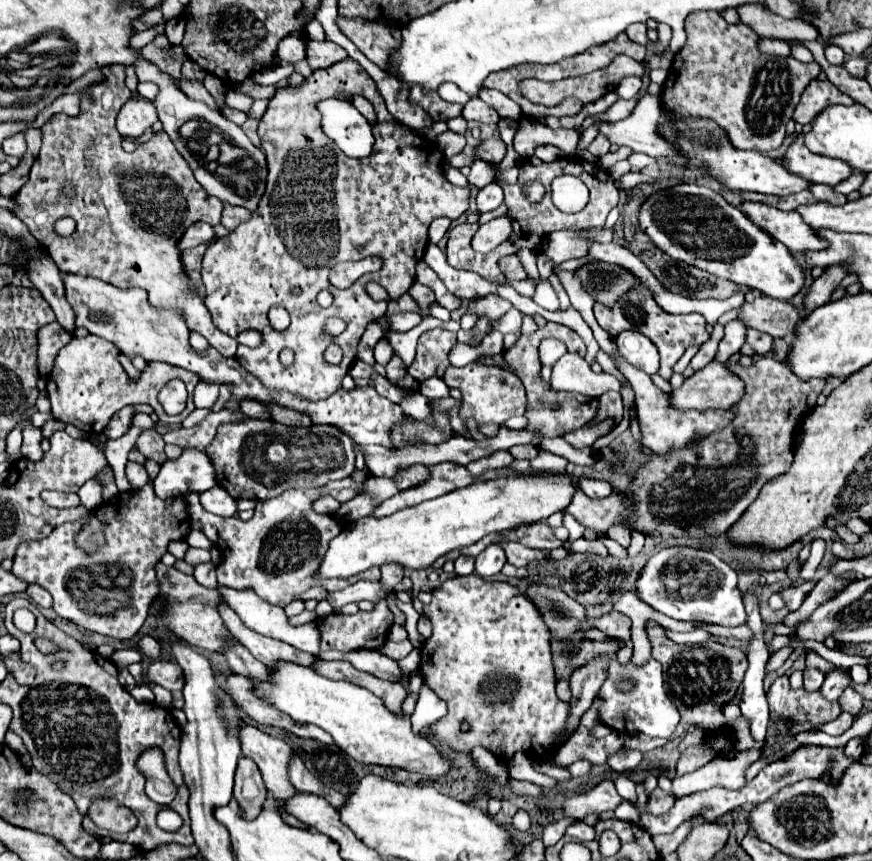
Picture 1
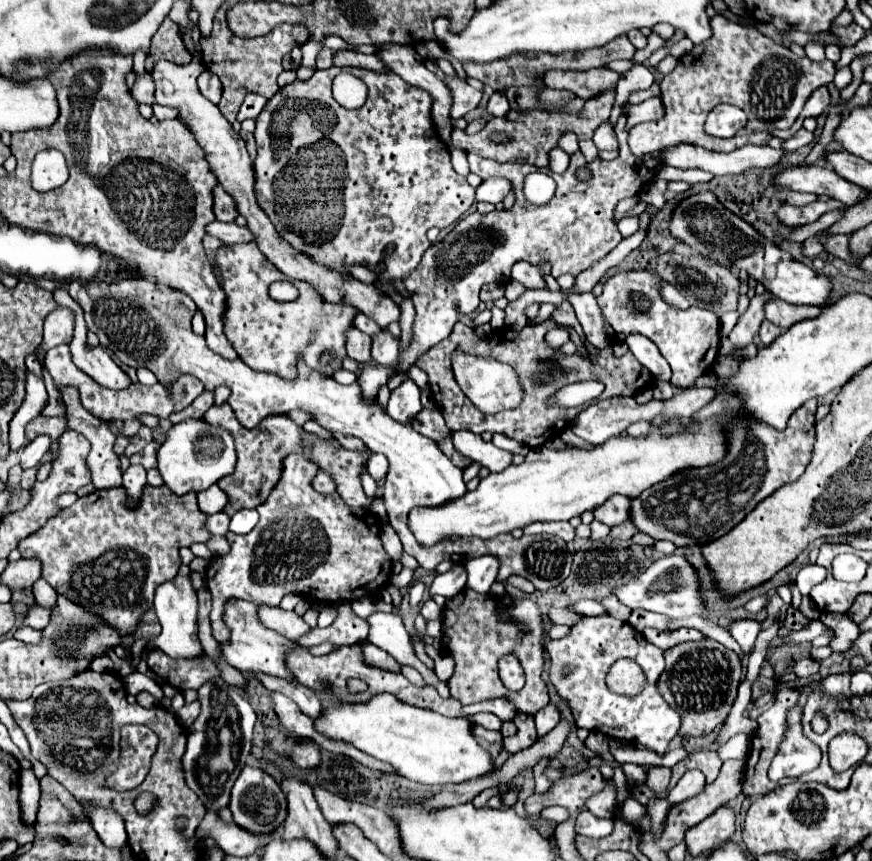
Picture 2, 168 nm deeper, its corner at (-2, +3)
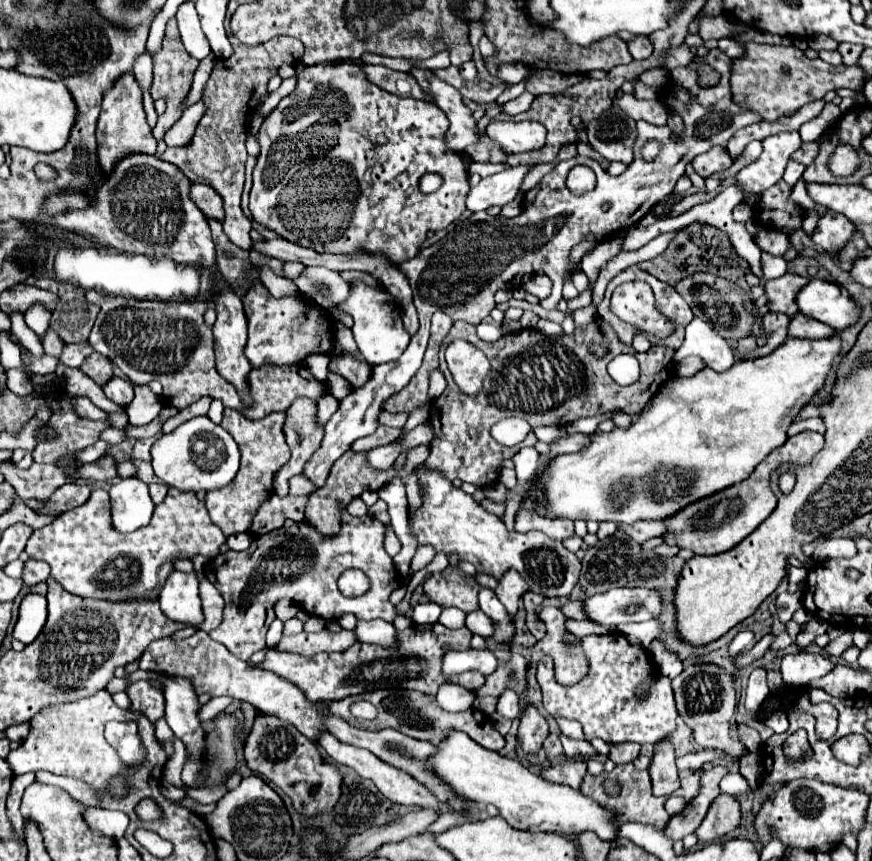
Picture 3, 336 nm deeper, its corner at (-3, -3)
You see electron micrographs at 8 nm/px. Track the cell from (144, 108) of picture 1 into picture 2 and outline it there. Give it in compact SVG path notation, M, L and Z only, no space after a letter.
M144 75L144 77L136 77L136 83L134 87L130 89L132 97L136 99L136 103L140 105L154 105L154 83L150 79L150 75Z

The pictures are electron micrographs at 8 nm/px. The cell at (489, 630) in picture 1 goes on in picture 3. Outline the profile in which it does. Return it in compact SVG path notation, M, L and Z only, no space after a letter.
M513 655L513 659L509 663L499 661L499 669L487 677L485 685L481 689L475 691L475 695L485 697L499 697L503 693L503 689L515 689L519 695L527 691L527 683L525 683L525 675L527 675L527 665L525 659L521 655Z

